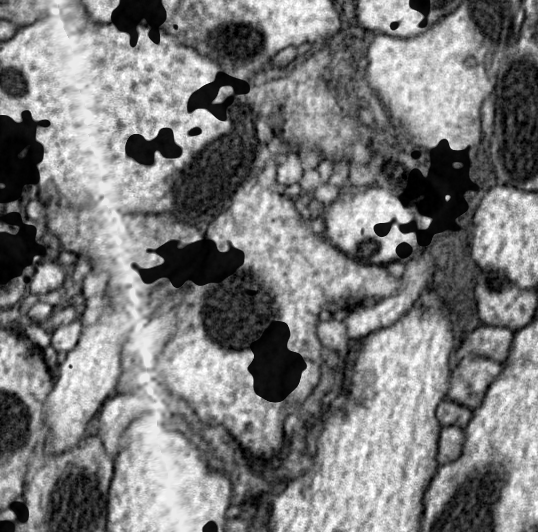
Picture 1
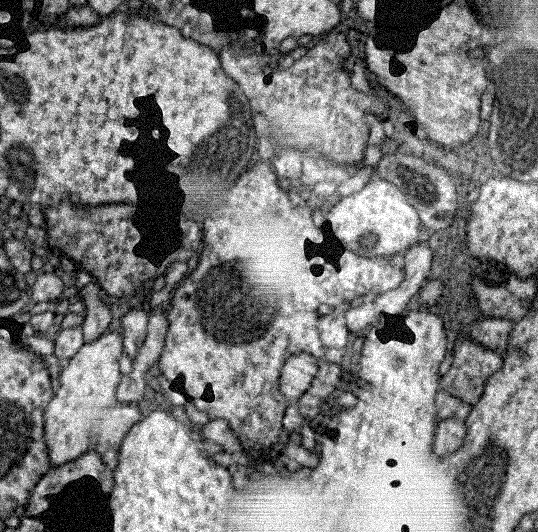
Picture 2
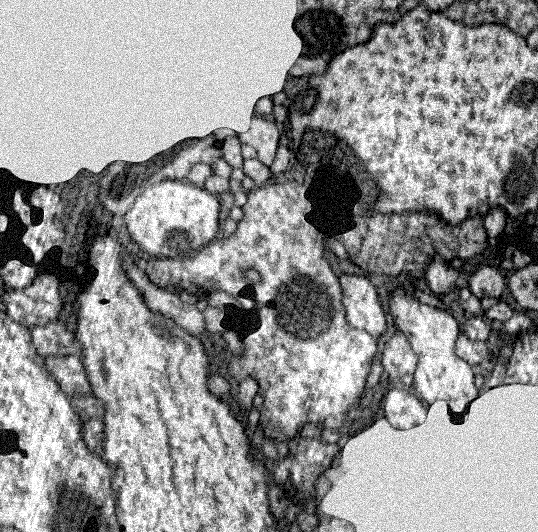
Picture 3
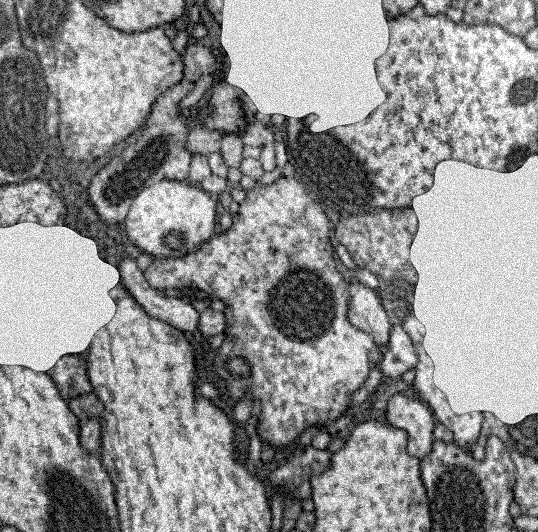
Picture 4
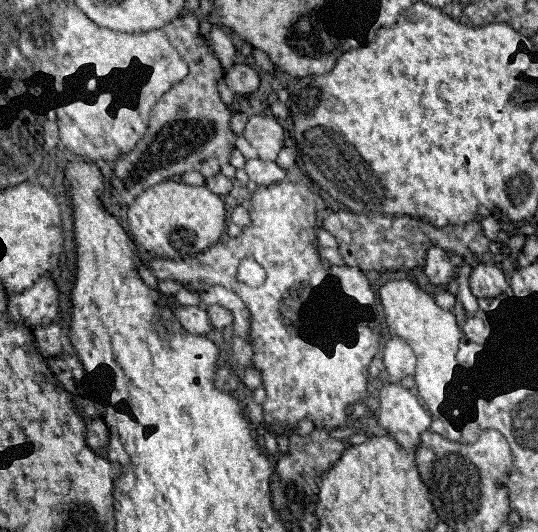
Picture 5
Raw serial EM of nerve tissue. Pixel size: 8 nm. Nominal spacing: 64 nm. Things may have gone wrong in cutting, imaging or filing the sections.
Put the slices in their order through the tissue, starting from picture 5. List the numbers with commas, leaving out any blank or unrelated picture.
5, 3, 4, 1, 2

